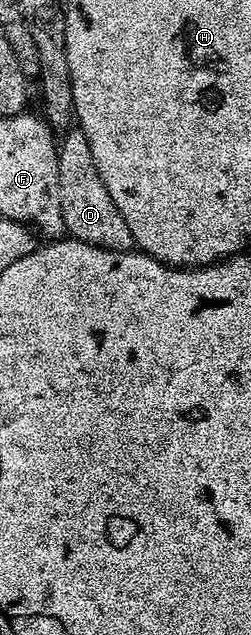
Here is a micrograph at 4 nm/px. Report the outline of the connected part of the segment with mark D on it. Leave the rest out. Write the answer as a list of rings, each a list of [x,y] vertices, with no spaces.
[[[70,127],[60,137],[57,150],[57,169],[59,170],[59,198],[63,210],[66,233],[72,239],[82,240],[91,246],[114,248],[117,252],[128,252],[134,247],[131,229],[123,222],[119,206],[107,194],[107,186],[91,158],[91,142],[82,134],[80,127]]]

